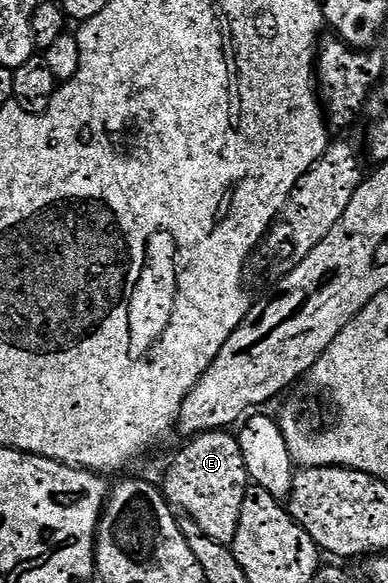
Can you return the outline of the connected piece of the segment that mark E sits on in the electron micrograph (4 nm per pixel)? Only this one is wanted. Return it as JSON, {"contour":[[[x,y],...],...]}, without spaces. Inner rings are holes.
{"contour":[[[227,430],[203,432],[197,437],[188,439],[186,443],[187,445],[172,458],[171,465],[163,476],[162,495],[172,509],[180,508],[185,514],[183,516],[194,523],[207,538],[220,542],[230,541],[235,532],[235,523],[238,521],[239,507],[245,491],[243,459],[239,454],[236,437]]]}

